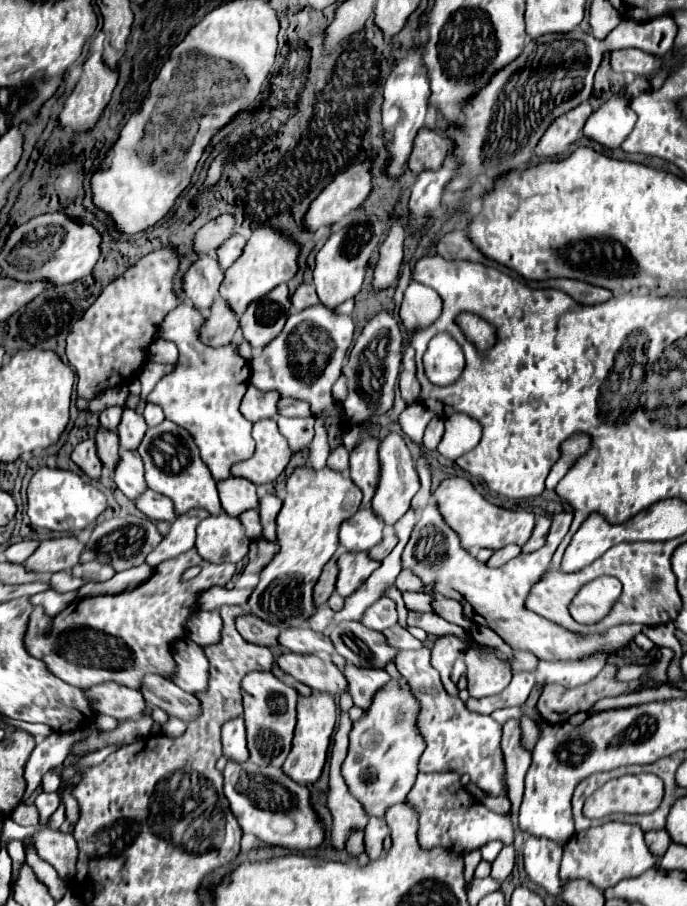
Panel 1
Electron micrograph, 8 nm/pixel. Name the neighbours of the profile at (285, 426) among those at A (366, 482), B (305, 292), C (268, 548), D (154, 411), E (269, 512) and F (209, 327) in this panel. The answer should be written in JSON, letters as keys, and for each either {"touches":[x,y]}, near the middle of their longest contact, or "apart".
{"A":"apart","B":"apart","C":"apart","D":"apart","E":"apart","F":"apart"}

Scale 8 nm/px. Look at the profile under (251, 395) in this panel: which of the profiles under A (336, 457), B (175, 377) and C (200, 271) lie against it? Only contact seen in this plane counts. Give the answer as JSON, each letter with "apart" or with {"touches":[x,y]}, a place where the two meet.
{"A":"apart","B":{"touches":[240,404]},"C":"apart"}

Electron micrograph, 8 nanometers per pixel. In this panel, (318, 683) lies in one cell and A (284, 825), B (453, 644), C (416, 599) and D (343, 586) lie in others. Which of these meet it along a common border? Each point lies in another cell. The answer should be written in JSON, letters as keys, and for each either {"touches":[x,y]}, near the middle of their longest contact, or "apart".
{"A":"apart","B":"apart","C":"apart","D":"apart"}

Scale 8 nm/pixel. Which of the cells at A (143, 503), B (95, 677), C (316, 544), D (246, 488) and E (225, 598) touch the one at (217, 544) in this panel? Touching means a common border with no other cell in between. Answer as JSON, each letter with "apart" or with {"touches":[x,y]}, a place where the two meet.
{"A":"apart","B":{"touches":[213,562]},"C":"apart","D":{"touches":[230,514]},"E":"apart"}

